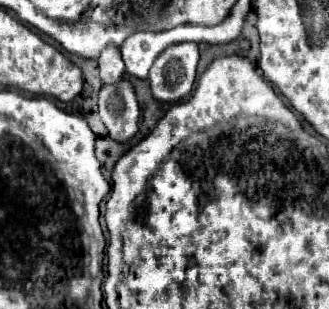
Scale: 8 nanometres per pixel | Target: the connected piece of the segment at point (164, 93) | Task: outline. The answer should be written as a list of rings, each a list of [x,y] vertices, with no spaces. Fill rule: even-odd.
[[[174,43],[154,61],[148,81],[158,101],[180,101],[192,91],[200,51],[196,43]]]

